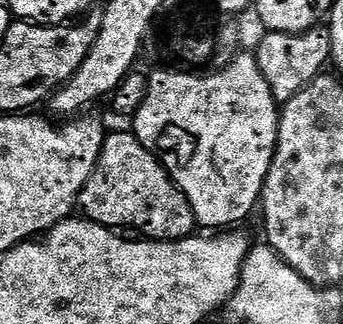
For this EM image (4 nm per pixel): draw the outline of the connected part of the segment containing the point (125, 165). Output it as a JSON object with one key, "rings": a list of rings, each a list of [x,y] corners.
{"rings":[[[126,132],[126,134],[106,133],[101,155],[87,184],[81,190],[80,196],[77,197],[77,206],[84,217],[91,222],[97,222],[100,226],[110,228],[126,226],[129,230],[138,230],[141,233],[138,235],[144,236],[146,239],[159,242],[178,242],[190,237],[198,229],[187,196],[183,196],[183,192],[177,188],[164,166],[161,165],[161,161],[153,155],[152,150],[143,148],[137,135],[132,132]]]}

